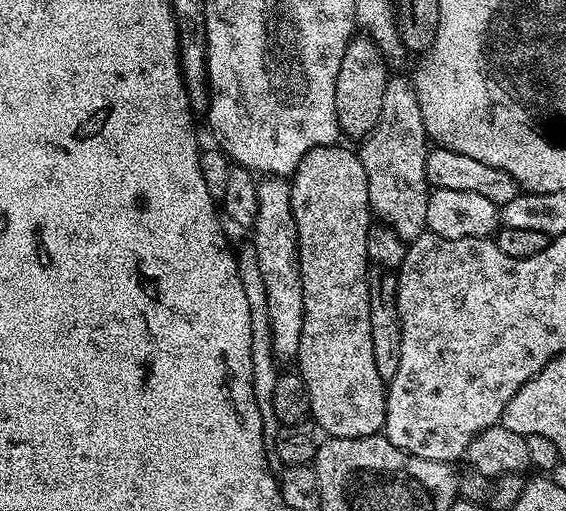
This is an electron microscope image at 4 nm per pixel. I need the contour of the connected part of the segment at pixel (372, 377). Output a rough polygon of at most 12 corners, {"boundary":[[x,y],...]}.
{"boundary":[[315,147],[290,176],[304,290],[294,363],[315,426],[383,428],[366,169]]}

